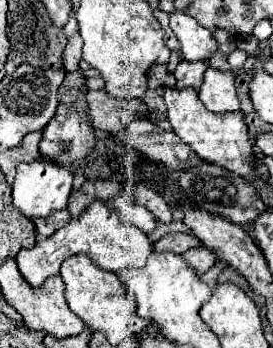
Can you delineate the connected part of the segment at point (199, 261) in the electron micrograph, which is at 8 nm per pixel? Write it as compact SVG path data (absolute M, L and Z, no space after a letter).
M195 247L195 249L189 249L189 251L185 251L183 255L181 255L193 269L195 269L195 273L197 275L203 275L207 269L211 269L213 265L215 265L215 255L209 251L209 249L205 249L205 247Z

